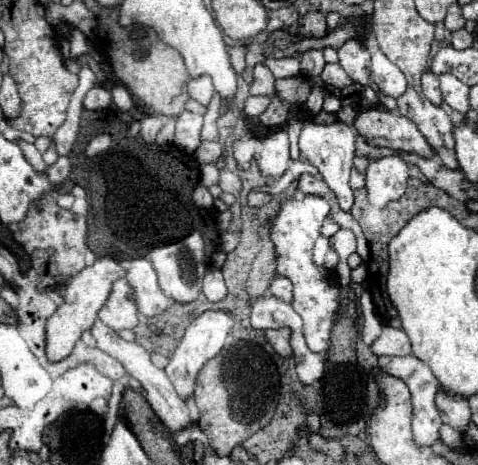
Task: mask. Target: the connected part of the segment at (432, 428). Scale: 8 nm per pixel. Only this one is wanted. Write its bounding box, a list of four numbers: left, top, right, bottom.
[379,355,461,447]

